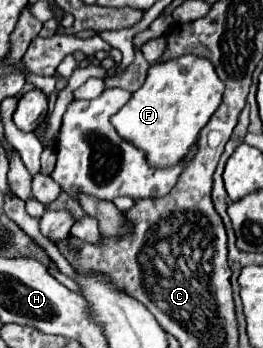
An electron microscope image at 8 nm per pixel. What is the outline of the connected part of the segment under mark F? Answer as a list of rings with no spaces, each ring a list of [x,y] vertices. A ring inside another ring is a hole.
[[[188,54],[152,64],[144,86],[132,94],[110,122],[122,140],[134,144],[134,148],[146,154],[146,162],[152,168],[170,168],[180,164],[196,144],[200,130],[222,104],[222,94],[224,82],[216,76],[210,60]]]

